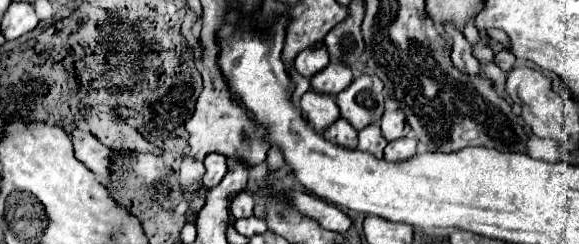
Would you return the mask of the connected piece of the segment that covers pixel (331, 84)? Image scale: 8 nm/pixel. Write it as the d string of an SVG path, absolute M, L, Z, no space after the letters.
M329 64L325 70L311 78L311 90L319 94L337 96L351 84L351 80L353 80L351 68L345 68L345 64Z

